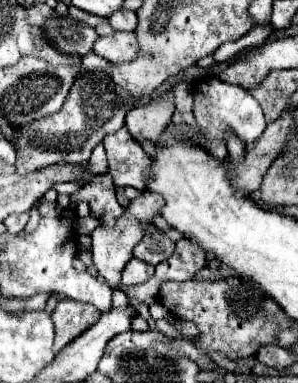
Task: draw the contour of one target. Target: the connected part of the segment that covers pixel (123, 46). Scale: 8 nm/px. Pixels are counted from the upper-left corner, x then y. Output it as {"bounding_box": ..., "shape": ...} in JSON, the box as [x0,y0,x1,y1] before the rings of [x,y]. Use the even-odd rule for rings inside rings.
{"bounding_box":[94,32,138,64],"shape":[[[114,32],[110,36],[100,36],[94,44],[94,54],[114,64],[134,60],[136,52],[138,46],[136,46],[134,32]]]}

